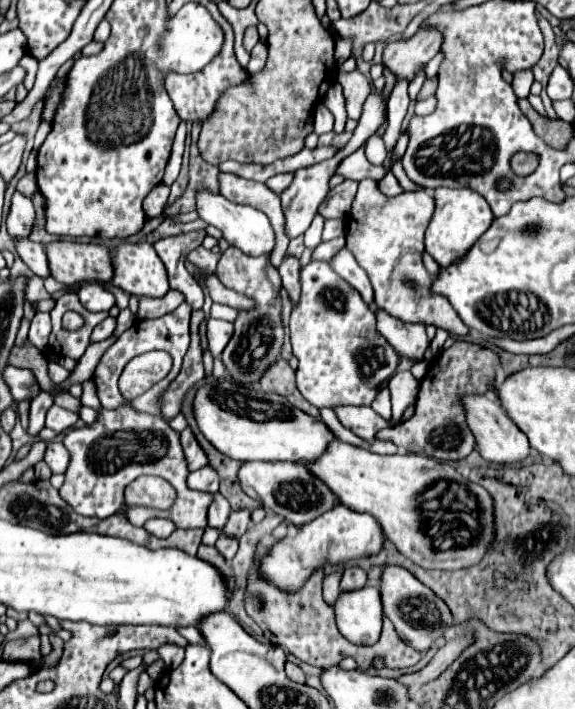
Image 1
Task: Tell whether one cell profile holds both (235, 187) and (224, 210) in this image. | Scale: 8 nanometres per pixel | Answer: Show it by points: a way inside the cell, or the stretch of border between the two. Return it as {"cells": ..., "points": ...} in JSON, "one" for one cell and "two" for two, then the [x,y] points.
{"cells":"two","points":[[218,192],[220,196],[226,197],[233,203],[259,209],[260,212],[263,212],[269,218],[276,236],[275,249],[271,256],[269,256]]}

